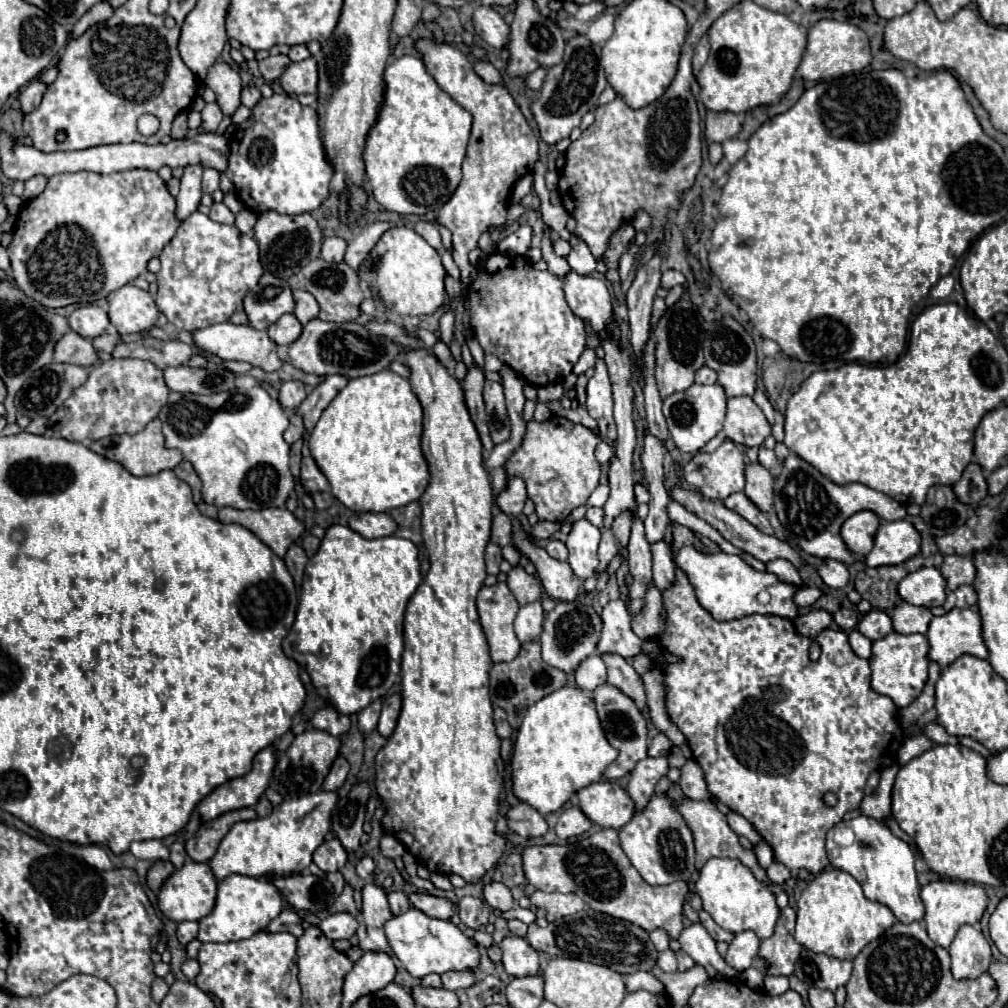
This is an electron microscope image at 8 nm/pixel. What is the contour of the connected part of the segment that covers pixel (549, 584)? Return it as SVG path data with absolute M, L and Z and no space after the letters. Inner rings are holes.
M513 520L513 542L521 550L521 554L529 556L529 560L535 564L539 580L541 580L545 592L553 600L573 602L583 596L583 580L575 578L571 566L567 562L549 558L543 548L537 548L535 544L531 544L529 536L525 532L521 532L519 522L515 522L515 520Z

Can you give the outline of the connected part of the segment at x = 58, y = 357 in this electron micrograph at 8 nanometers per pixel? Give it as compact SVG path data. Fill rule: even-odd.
M69 330L55 344L53 360L55 362L65 362L65 364L77 364L77 366L83 366L83 368L91 368L97 360L97 354L95 354L95 348L93 348L89 338L83 338L83 336Z

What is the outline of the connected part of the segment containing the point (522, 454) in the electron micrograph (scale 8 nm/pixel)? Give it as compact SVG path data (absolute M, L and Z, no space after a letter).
M551 416L547 422L531 420L527 424L527 434L523 436L519 450L507 460L505 470L509 476L519 476L527 484L527 494L535 504L539 520L559 522L573 508L587 504L601 476L601 466L593 454L599 442L599 434L561 416Z

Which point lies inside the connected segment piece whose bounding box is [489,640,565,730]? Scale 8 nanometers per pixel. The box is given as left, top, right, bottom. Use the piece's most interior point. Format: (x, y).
(516, 685)

